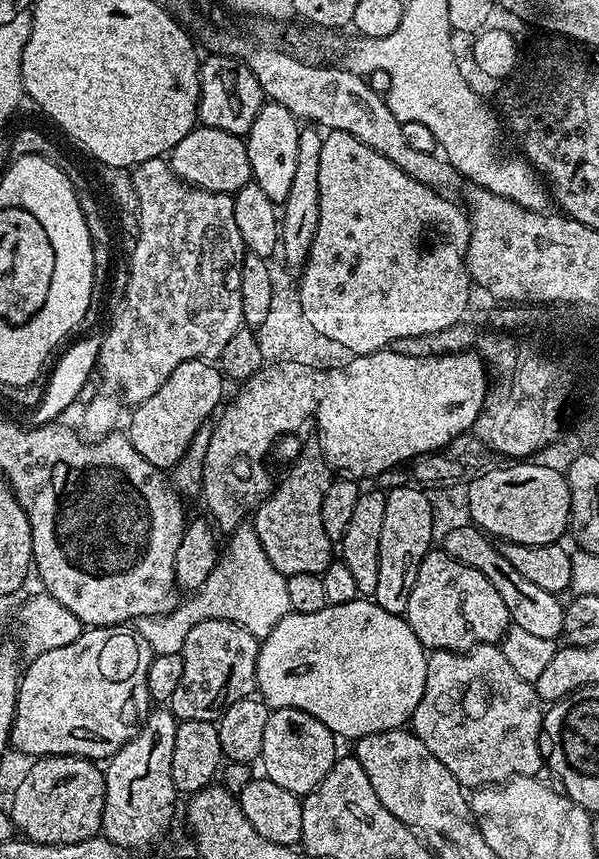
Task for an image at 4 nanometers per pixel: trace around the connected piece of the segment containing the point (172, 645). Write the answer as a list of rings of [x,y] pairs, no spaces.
[[[255,523],[239,524],[227,540],[228,545],[225,548],[223,545],[210,578],[206,578],[195,594],[184,598],[188,600],[181,599],[175,610],[165,616],[143,616],[135,621],[136,632],[146,638],[153,656],[183,653],[186,637],[198,622],[229,620],[250,630],[250,634],[263,638],[292,611],[290,594],[286,591],[288,577],[274,570],[274,562],[266,558]]]

